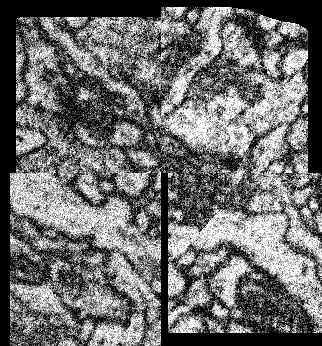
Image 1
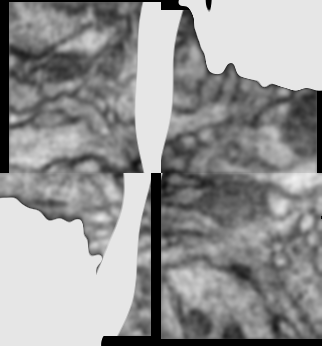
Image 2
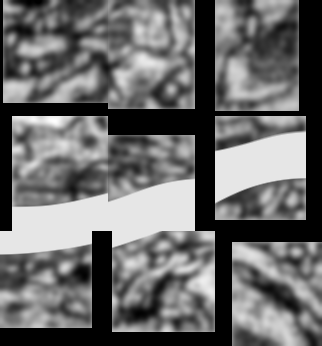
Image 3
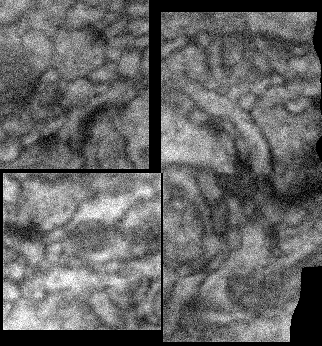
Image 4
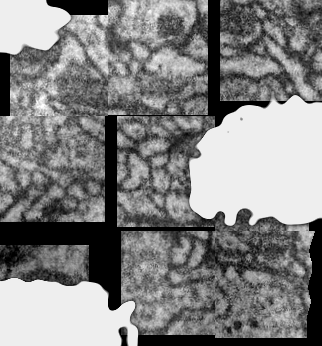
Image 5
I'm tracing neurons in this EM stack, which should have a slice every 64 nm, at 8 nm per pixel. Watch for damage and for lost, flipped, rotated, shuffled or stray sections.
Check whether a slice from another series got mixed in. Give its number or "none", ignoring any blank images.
none

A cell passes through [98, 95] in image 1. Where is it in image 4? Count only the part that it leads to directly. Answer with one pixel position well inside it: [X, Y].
[52, 98]

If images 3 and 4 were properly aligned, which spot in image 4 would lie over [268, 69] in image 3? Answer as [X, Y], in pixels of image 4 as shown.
[239, 295]

